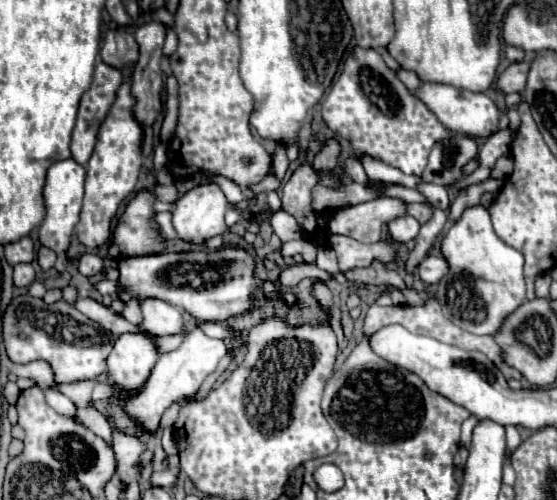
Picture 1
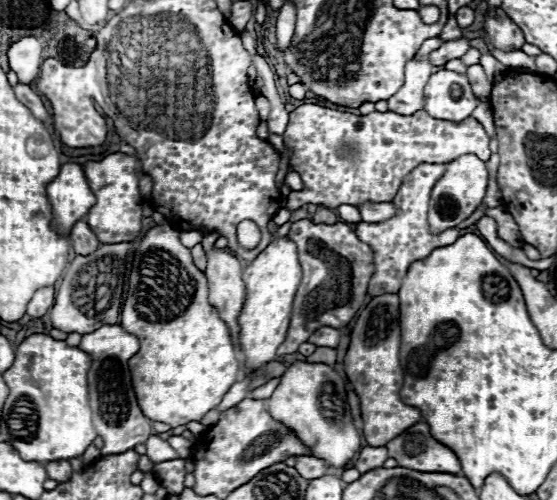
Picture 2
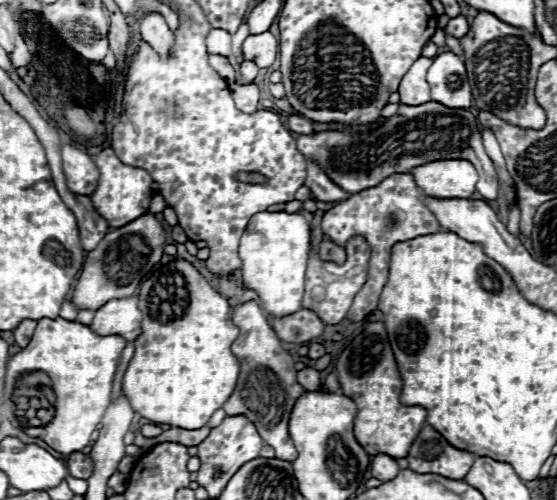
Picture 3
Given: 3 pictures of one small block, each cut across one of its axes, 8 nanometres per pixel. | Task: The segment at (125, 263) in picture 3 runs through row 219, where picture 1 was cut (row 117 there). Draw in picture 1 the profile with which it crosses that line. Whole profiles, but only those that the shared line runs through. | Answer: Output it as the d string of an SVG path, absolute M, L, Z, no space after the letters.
M150 20L138 28L136 40L140 44L140 60L132 72L132 94L136 96L134 116L142 126L150 126L162 110L160 58L166 40L166 26L158 20Z

